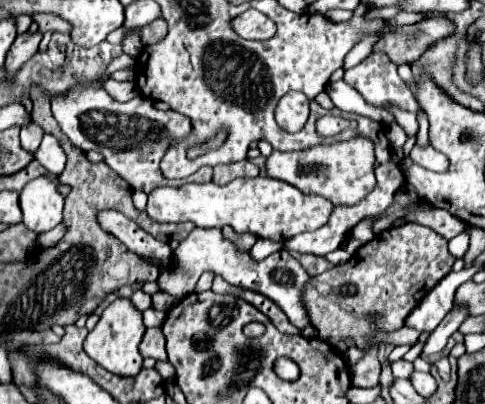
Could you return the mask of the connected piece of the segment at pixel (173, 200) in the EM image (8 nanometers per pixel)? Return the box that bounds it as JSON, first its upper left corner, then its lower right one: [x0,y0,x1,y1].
[146,177,334,241]

